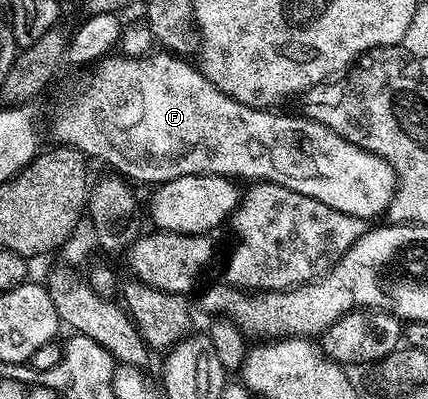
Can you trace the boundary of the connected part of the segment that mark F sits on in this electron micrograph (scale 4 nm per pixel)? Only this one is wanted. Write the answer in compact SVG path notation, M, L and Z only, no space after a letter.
M151 53L142 58L118 57L119 59L115 59L116 57L108 57L94 64L90 68L91 76L56 109L55 120L51 123L51 131L55 134L54 142L65 147L73 147L77 151L82 151L84 156L90 157L92 160L95 158L100 159L103 163L108 163L111 166L108 168L112 172L118 173L128 180L134 181L136 184L151 183L150 185L158 185L173 181L177 177L185 177L186 175L226 175L232 181L247 179L246 181L276 183L293 193L301 193L305 197L313 197L317 201L321 201L341 213L352 215L358 219L371 221L374 220L374 215L382 216L386 212L388 205L391 204L391 198L395 195L395 174L391 166L384 159L377 157L373 153L369 153L365 149L361 149L357 145L353 145L349 141L345 141L340 135L333 133L333 129L329 129L312 119L304 119L302 114L274 115L276 112L271 109L241 105L241 101L233 101L233 97L221 93L221 89L217 89L217 85L213 85L200 73L198 66L191 64L190 67L185 60L179 59L183 57L180 57L178 54L155 54Z

